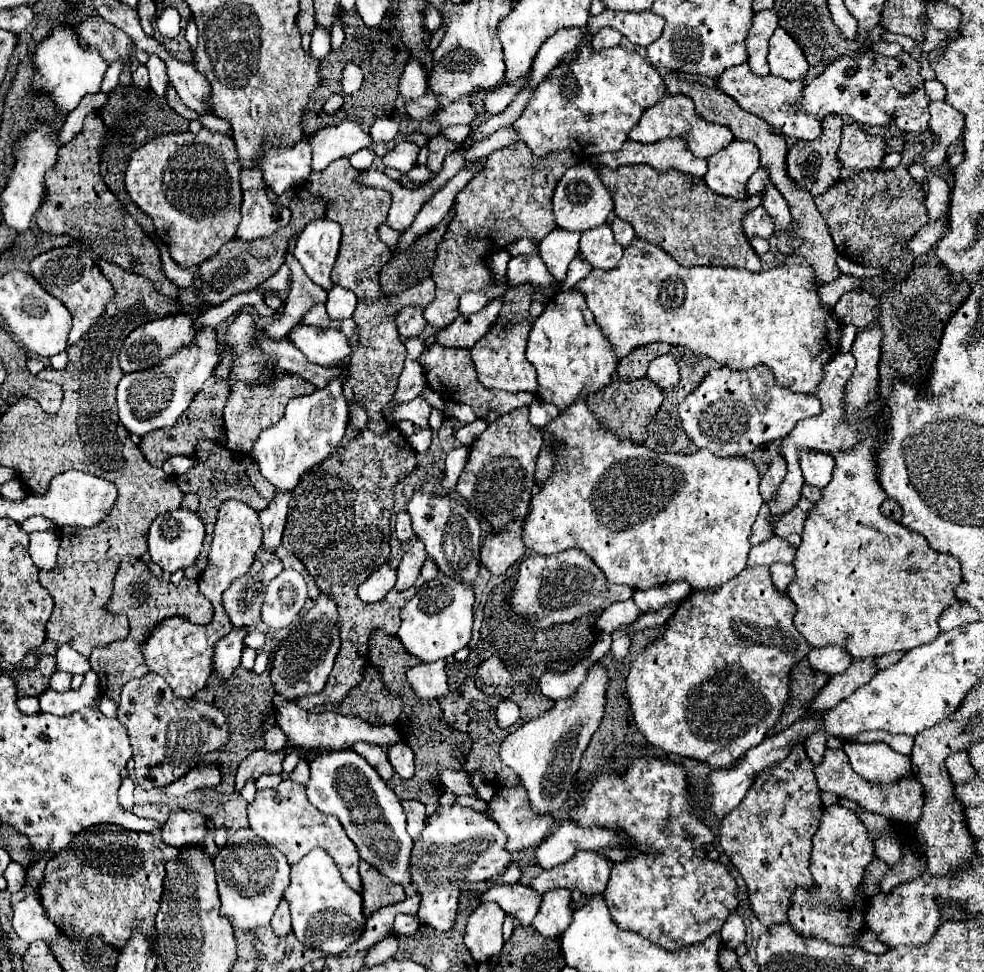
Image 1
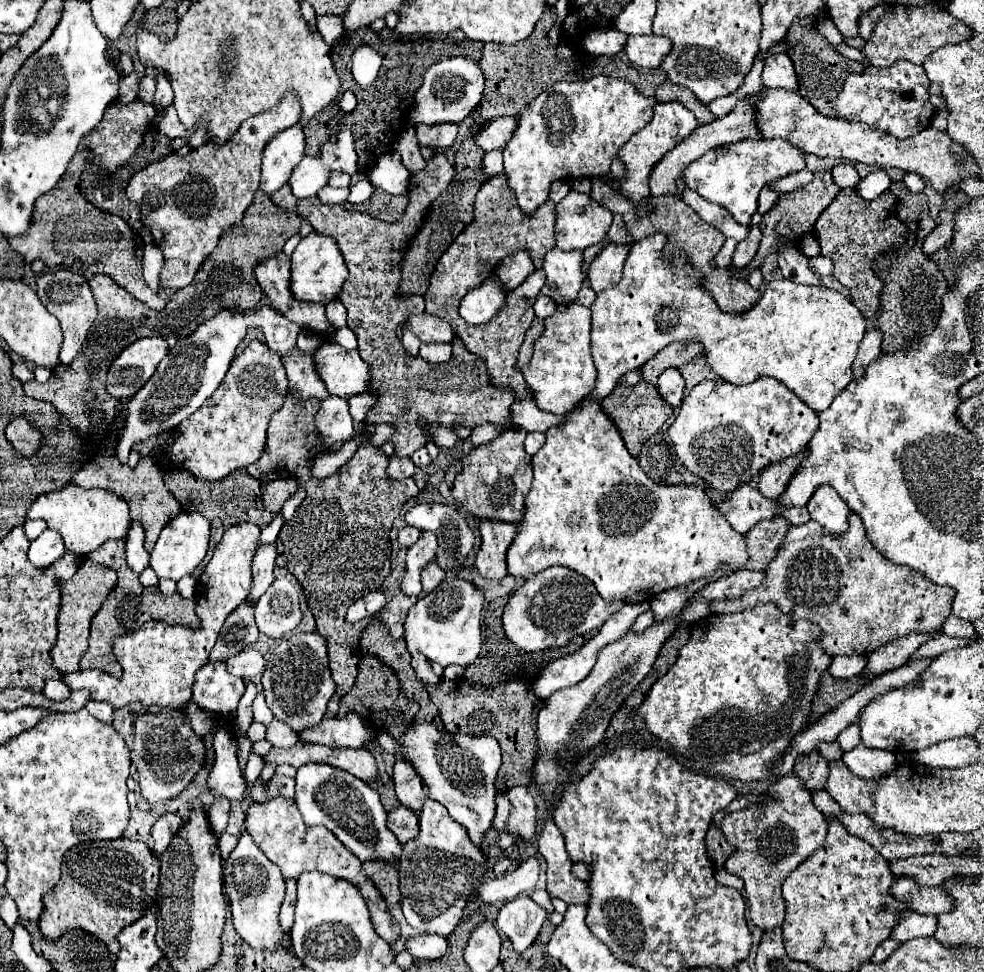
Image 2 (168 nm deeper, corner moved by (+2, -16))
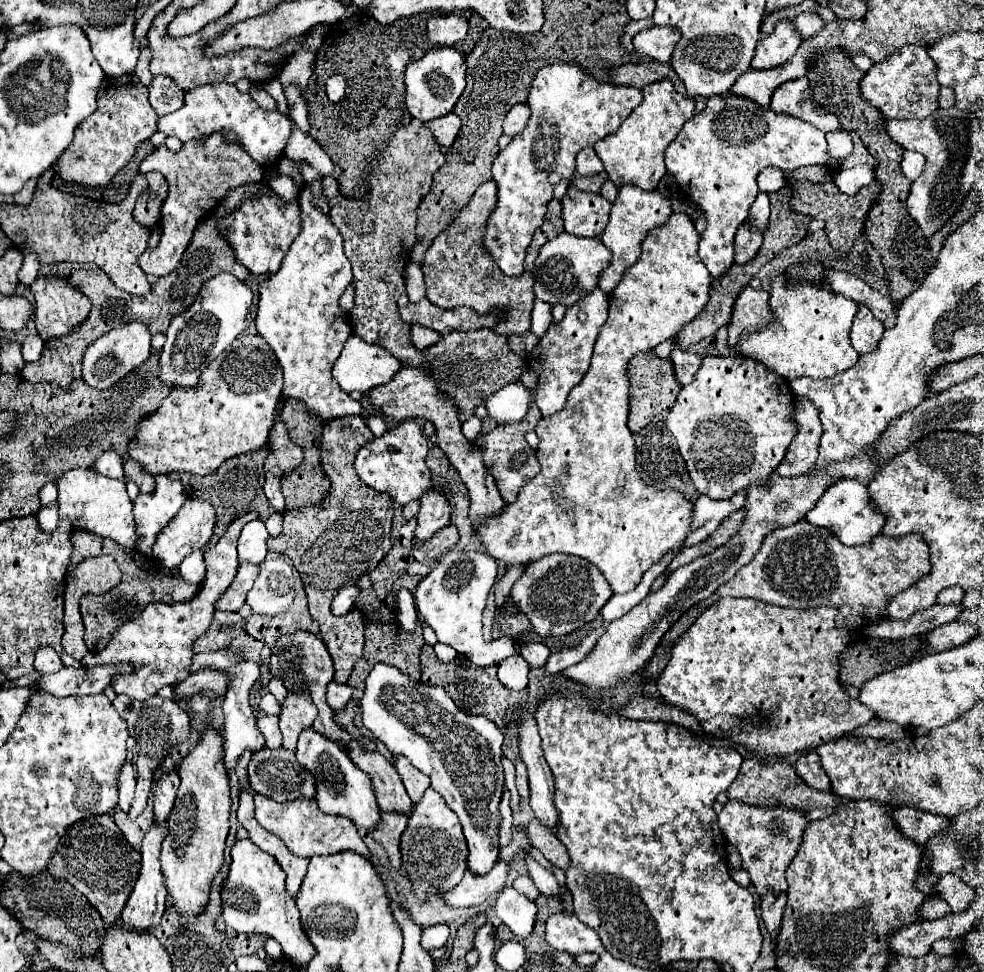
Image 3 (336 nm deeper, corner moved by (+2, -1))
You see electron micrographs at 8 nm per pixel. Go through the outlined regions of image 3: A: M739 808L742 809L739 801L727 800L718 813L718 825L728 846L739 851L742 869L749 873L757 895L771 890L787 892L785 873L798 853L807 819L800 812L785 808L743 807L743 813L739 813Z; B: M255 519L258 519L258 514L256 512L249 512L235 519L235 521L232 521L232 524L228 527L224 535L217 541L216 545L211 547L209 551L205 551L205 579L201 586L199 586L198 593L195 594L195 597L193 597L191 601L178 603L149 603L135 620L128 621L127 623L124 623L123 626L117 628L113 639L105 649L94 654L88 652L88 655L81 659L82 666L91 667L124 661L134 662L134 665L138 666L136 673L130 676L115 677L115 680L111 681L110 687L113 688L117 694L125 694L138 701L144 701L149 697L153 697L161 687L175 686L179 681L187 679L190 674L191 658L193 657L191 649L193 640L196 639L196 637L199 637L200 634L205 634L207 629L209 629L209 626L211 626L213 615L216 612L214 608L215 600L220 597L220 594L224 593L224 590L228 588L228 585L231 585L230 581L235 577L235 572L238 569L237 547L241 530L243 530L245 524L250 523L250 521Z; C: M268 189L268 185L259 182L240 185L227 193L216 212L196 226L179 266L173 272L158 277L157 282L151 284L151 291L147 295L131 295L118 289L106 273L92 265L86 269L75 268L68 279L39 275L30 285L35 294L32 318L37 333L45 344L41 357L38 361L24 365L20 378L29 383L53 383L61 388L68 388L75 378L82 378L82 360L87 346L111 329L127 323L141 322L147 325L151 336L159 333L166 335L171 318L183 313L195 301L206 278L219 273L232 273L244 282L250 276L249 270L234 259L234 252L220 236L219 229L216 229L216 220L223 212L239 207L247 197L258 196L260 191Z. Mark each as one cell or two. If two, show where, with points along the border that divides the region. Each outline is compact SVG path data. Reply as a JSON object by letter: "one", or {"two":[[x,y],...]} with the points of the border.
{"A":"one","B":"one","C":{"two":[[68,279],[75,288],[90,300],[90,311],[69,332],[52,337],[45,343]]}}

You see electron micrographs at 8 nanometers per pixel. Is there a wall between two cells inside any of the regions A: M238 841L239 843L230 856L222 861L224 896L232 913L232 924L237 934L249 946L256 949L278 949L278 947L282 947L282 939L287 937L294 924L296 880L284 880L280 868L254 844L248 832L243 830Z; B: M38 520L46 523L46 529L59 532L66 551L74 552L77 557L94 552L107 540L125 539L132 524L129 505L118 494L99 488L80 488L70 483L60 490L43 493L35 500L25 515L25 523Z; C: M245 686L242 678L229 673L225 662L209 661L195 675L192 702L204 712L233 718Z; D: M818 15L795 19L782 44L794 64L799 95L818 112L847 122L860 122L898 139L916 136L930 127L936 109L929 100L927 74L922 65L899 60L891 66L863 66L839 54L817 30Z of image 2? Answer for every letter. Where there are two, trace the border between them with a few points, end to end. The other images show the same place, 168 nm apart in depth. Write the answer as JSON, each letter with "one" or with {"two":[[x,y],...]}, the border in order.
{"A":{"two":[[286,880],[284,897],[280,903],[277,918],[279,928],[287,933]]},"B":"one","C":"one","D":{"two":[[866,69],[850,73],[843,81],[836,96],[831,101],[831,109],[836,116]]}}

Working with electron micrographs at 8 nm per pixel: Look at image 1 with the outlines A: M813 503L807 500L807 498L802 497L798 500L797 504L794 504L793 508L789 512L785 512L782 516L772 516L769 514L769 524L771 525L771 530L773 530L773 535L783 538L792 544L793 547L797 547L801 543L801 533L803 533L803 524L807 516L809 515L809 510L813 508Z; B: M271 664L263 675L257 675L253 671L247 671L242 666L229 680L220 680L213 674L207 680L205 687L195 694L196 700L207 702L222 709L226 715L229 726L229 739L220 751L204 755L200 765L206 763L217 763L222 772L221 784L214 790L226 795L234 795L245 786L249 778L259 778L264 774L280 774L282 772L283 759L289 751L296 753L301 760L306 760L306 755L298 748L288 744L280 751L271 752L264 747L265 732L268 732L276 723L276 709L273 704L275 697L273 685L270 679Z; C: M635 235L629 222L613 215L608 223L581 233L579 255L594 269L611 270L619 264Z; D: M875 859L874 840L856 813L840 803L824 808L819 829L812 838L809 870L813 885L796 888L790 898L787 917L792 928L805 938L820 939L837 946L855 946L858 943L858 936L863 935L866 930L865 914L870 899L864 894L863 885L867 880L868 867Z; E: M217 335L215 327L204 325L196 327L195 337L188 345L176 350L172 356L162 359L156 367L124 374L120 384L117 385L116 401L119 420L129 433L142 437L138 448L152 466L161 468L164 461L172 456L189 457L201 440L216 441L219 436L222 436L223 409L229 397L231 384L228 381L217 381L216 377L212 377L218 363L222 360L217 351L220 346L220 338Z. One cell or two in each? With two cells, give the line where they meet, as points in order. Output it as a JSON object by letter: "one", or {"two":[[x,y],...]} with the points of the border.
{"A":"one","B":{"two":[[263,747],[255,749],[238,766],[233,787],[235,791]]},"C":{"two":[[609,222],[614,238],[624,248]]},"D":"one","E":{"two":[[211,377],[202,384],[190,401],[190,404],[174,424],[152,429],[141,436]]}}

